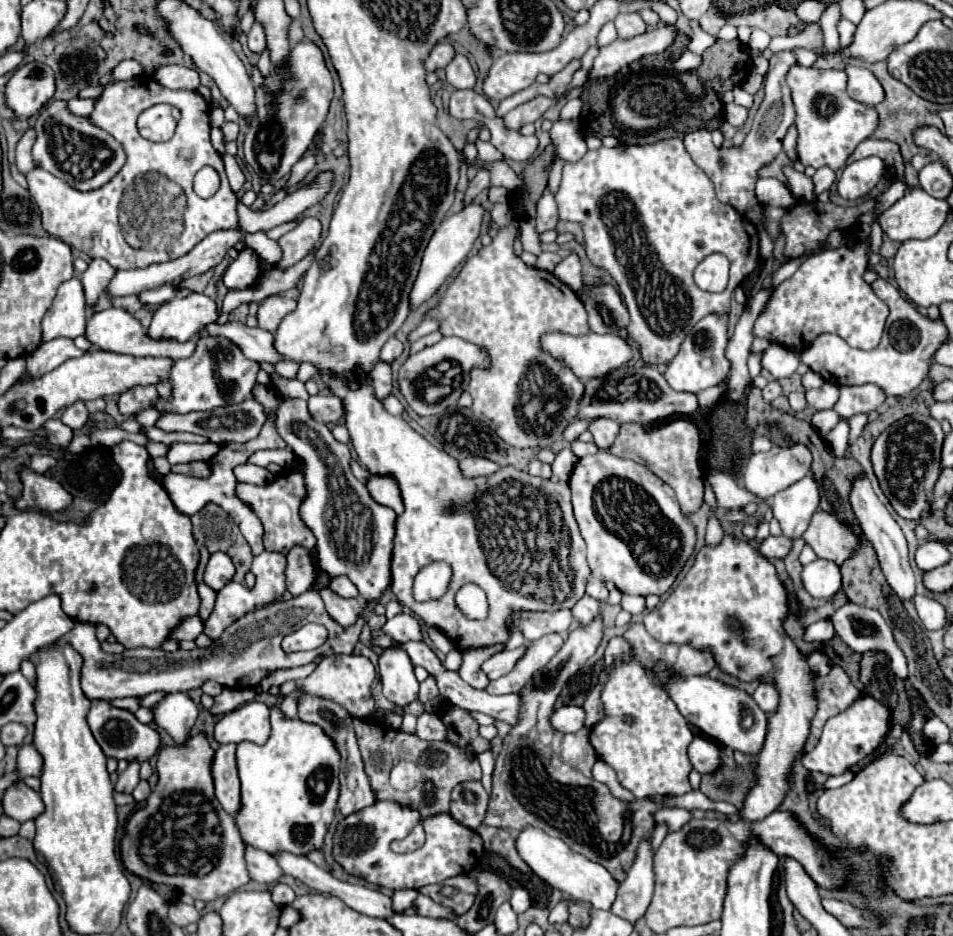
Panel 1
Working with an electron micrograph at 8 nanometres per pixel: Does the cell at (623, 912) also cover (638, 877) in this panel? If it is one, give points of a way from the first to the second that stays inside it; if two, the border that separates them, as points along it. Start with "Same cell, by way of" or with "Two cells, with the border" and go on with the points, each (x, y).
Same cell, by way of (645, 891)

